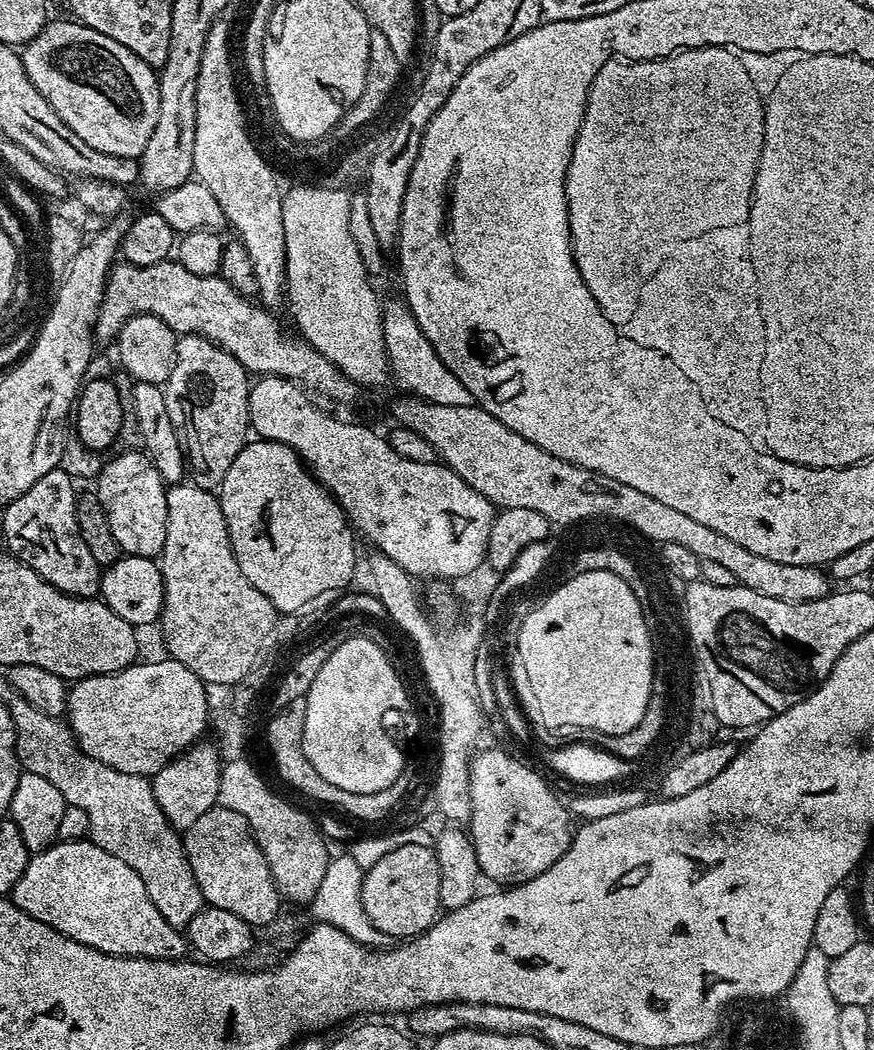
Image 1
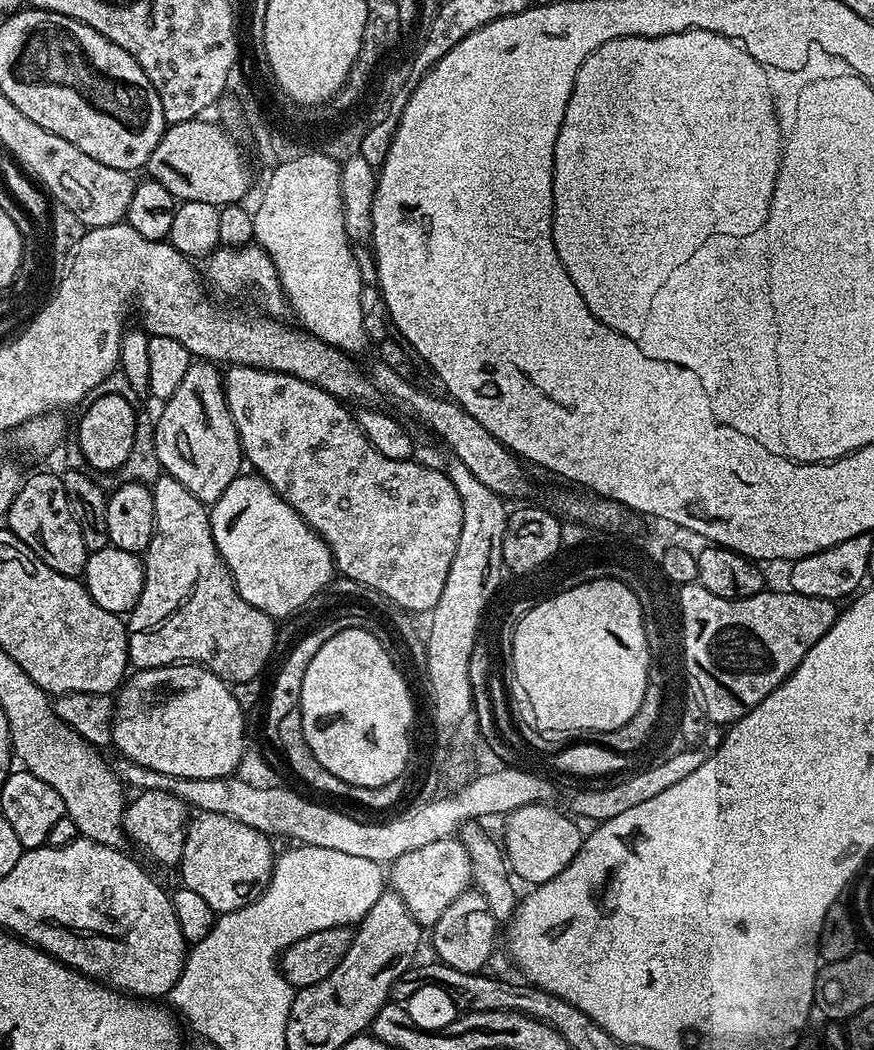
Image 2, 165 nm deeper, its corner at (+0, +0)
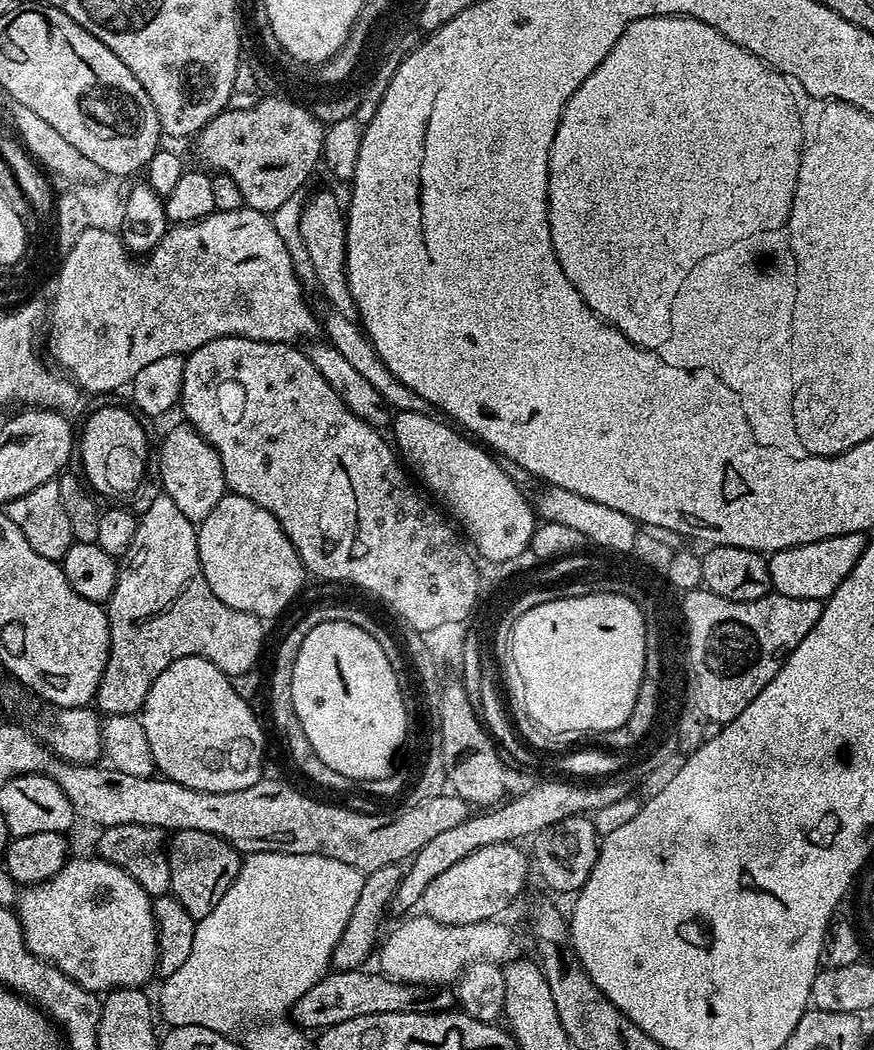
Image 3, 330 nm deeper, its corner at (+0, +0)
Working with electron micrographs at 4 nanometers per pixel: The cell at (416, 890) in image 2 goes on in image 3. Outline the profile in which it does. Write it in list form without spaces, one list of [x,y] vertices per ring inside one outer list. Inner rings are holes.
[[[515,843],[482,846],[482,850],[474,850],[474,854],[462,858],[462,862],[454,862],[446,874],[438,874],[438,878],[426,886],[423,915],[443,924],[477,924],[503,917],[500,915],[508,904],[519,898],[528,880],[528,868],[530,872],[529,857],[527,860],[520,848],[523,847]]]

